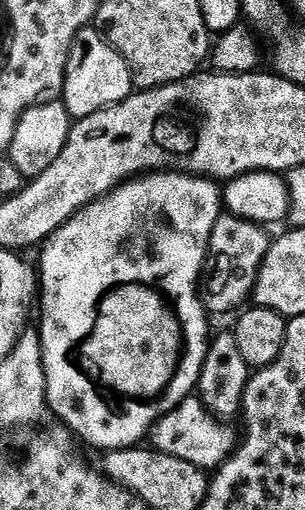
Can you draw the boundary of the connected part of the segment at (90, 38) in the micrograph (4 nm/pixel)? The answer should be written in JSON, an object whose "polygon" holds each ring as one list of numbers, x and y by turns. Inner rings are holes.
{"polygon":[[91,27,84,29,67,52,66,69,63,72,61,104,67,108,68,115,80,121,97,111,121,104,132,92,131,69,119,53,102,32]]}

